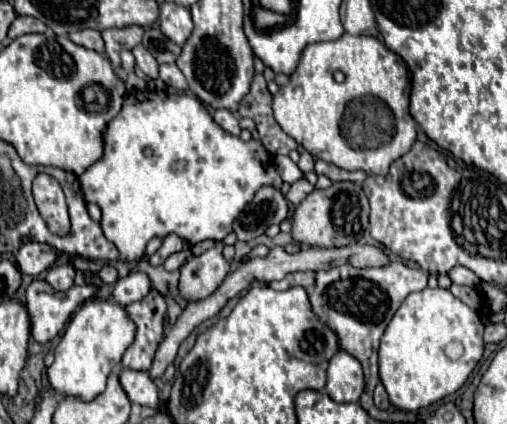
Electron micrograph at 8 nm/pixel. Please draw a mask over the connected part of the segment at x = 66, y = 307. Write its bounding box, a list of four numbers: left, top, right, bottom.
[26,280,98,344]

